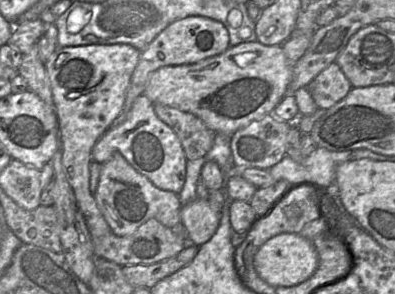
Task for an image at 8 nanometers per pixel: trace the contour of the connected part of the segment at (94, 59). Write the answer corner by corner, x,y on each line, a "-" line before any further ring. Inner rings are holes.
129,44
57,47
45,63
59,123
62,166
91,239
111,232
89,189
91,150
120,115
141,51

